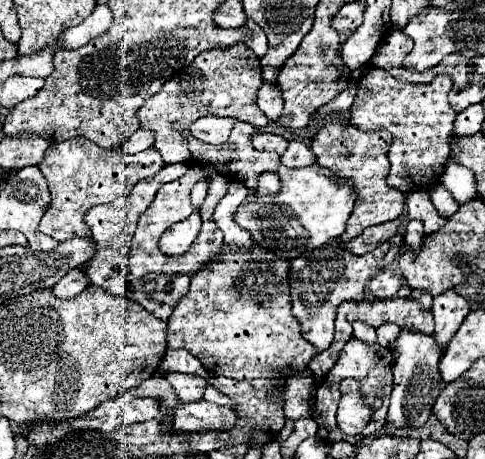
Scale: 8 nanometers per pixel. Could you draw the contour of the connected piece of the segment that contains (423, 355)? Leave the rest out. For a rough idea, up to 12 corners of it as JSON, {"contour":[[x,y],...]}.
{"contour":[[434,335],[392,345],[388,423],[420,427],[444,381]]}

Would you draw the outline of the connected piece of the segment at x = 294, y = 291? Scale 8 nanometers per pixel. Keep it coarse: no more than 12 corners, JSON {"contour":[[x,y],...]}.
{"contour":[[404,223],[366,255],[336,243],[290,261],[292,313],[328,349],[344,301],[364,301]]}

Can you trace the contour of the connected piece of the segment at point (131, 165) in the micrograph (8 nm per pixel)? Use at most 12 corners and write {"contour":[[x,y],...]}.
{"contour":[[86,137],[52,143],[38,169],[52,203],[38,229],[90,237],[88,209],[156,175],[156,149],[132,155]]}

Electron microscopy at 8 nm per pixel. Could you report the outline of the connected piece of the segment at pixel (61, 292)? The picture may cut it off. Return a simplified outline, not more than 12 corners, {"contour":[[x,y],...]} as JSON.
{"contour":[[72,269],[52,287],[58,299],[80,295],[90,279]]}

